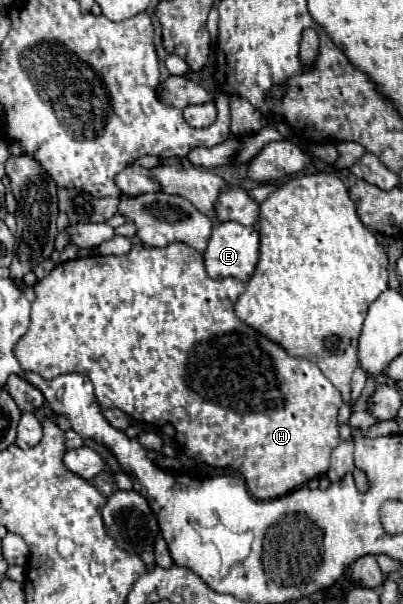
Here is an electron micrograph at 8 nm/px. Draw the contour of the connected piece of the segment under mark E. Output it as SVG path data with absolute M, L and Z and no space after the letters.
M223 221L213 229L213 235L209 239L203 257L205 257L205 269L211 279L235 277L247 283L259 261L259 233L253 227L245 227L235 221Z

